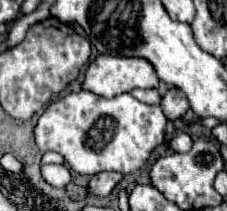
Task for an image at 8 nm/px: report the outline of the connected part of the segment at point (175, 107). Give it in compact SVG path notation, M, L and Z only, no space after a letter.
M168 89L166 95L162 95L162 99L160 99L160 107L170 121L184 117L184 113L190 109L188 99L186 99L186 95L182 95L180 89Z

